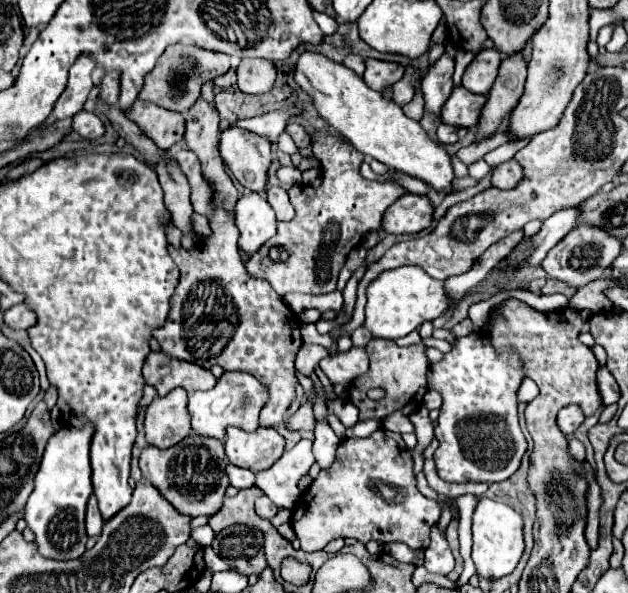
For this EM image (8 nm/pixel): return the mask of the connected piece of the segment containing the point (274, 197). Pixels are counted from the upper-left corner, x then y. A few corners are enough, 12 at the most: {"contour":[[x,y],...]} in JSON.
{"contour":[[281,186],[267,190],[277,220],[291,220],[295,210]]}

